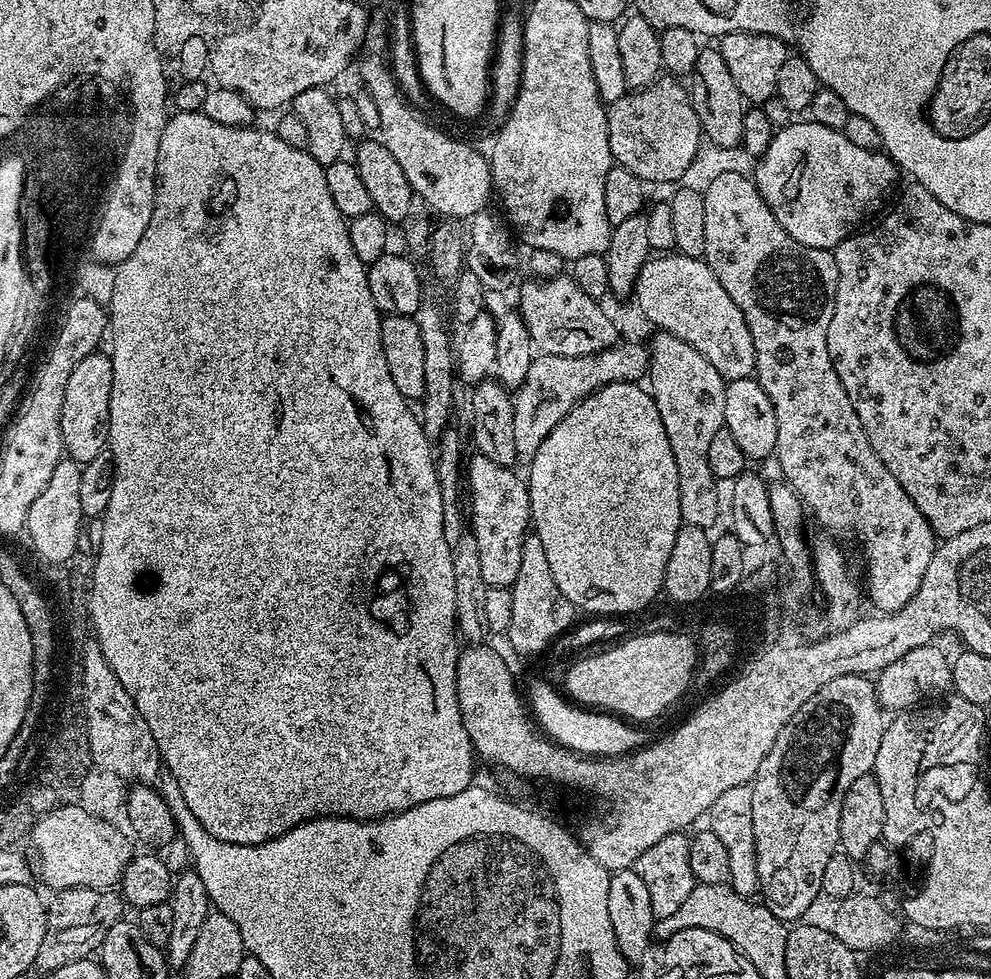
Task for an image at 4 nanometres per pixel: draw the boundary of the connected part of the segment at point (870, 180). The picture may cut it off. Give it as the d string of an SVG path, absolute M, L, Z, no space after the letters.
M789 122L773 131L770 146L766 146L764 153L755 161L756 188L774 218L778 218L778 226L782 226L782 230L786 230L794 242L802 242L802 246L811 248L835 250L887 198L898 177L896 162L883 151L871 152L862 150L862 146L854 146L843 131L835 132L811 122L796 123Z

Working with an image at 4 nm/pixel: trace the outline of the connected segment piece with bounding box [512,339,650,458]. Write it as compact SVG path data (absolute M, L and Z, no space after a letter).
M623 340L611 344L606 350L585 356L566 358L558 354L550 354L549 356L540 354L533 359L532 365L526 373L525 381L522 382L520 388L515 389L512 396L514 446L517 447L518 457L532 457L538 450L538 446L542 446L542 442L550 434L550 430L554 430L554 426L558 426L558 422L562 422L562 418L566 418L566 414L570 414L570 410L574 410L574 406L586 399L591 392L596 392L599 388L605 388L606 385L619 380L640 382L647 377L650 367L649 345L647 343L639 344L636 340Z

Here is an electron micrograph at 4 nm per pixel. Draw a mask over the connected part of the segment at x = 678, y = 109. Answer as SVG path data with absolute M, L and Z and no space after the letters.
M662 76L646 88L635 89L610 104L607 134L613 161L645 183L683 179L702 143L700 119L688 90L672 76Z

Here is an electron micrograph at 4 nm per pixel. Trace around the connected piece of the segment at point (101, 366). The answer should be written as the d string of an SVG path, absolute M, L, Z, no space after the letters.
M97 350L91 352L74 371L70 382L66 382L66 395L62 401L62 442L67 459L77 460L81 466L89 464L98 454L108 448L110 426L110 386L114 382L111 355Z

